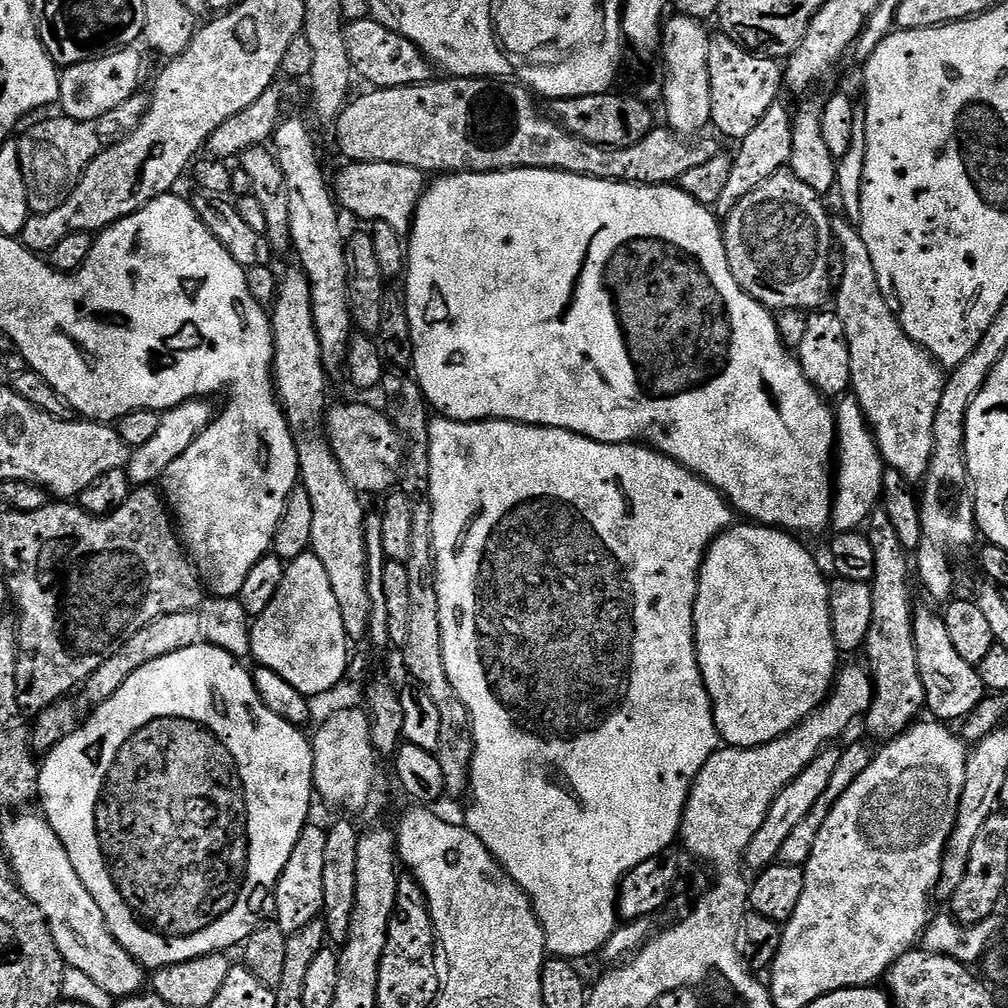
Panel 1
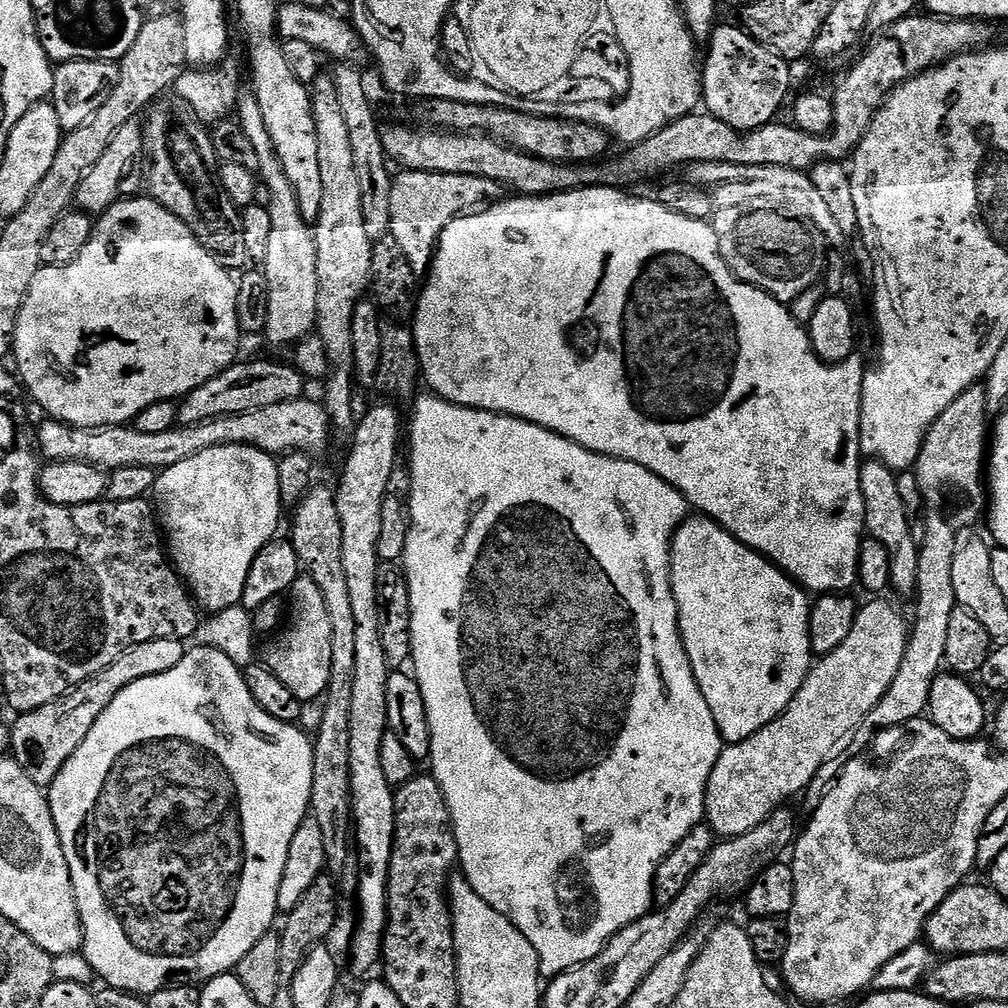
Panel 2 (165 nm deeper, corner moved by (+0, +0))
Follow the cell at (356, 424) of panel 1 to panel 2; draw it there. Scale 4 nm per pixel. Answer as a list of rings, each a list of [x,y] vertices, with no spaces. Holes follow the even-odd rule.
[[[308,399],[287,400],[278,402],[274,406],[262,406],[258,410],[250,410],[246,414],[219,416],[201,424],[185,424],[166,430],[166,434],[142,434],[142,430],[128,424],[111,424],[105,428],[75,428],[73,424],[63,424],[60,420],[48,418],[40,428],[40,436],[38,432],[38,448],[48,460],[77,460],[105,470],[122,466],[146,466],[163,470],[170,466],[178,466],[178,462],[186,462],[186,458],[194,458],[194,454],[202,450],[210,450],[214,446],[223,444],[248,444],[269,454],[285,452],[317,454],[316,452],[327,450],[328,443],[331,442],[332,436],[334,437],[334,429],[332,419],[328,417],[328,411],[324,409],[323,403],[319,399]]]

